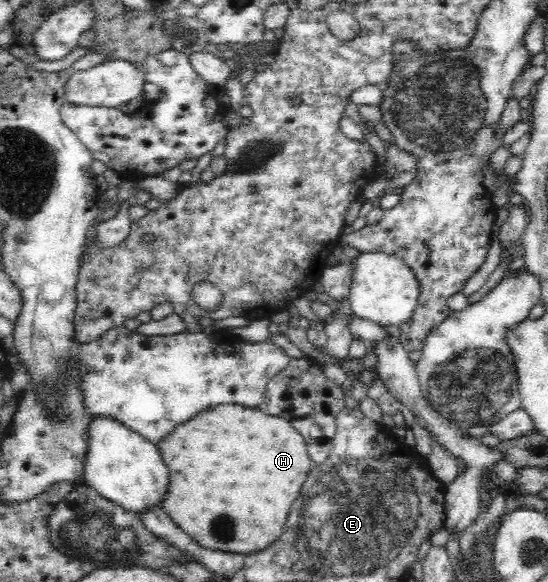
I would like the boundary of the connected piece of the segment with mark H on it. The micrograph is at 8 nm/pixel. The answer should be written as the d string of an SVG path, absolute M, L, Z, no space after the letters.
M219 405L207 411L199 412L196 417L176 426L167 438L163 438L163 442L159 442L157 447L171 476L171 484L169 484L165 500L162 502L162 509L199 546L209 550L234 552L244 555L267 548L267 546L275 542L283 534L283 526L287 522L287 512L293 506L295 498L299 496L299 490L301 490L301 486L303 486L303 482L305 482L305 478L309 474L309 466L311 466L311 458L307 454L307 446L305 446L303 436L297 432L297 429L292 424L289 424L287 419L265 414L258 408L247 408L241 405Z

